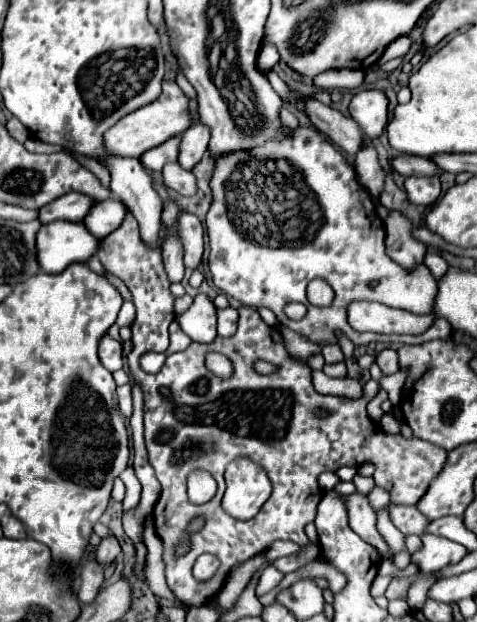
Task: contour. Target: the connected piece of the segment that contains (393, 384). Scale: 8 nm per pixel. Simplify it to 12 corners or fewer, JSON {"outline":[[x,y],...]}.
{"outline":[[376,363],[370,367],[372,379],[388,391],[392,405],[402,400],[406,371],[384,375]]}

